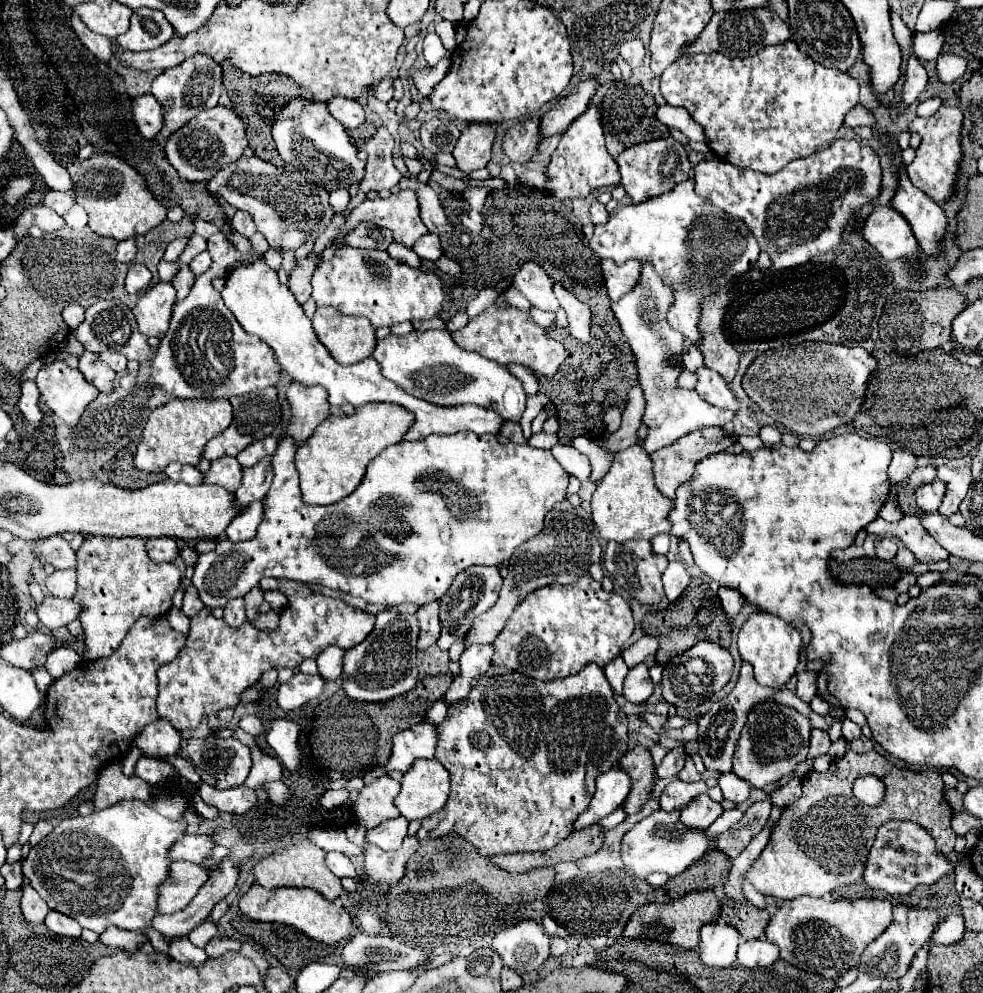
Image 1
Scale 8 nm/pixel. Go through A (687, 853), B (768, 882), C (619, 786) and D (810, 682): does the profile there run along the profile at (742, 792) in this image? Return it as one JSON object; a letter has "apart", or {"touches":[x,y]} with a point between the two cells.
{"A":"apart","B":"apart","C":"apart","D":"apart"}

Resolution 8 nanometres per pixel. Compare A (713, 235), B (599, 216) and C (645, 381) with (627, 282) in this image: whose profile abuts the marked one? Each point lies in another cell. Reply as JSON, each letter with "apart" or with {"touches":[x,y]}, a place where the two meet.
{"A":{"touches":[622,261]},"B":"apart","C":{"touches":[633,286]}}

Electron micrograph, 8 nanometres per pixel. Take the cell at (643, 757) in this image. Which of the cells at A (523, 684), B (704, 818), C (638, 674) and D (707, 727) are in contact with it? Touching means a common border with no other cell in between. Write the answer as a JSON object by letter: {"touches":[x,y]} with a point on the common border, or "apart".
{"A":{"touches":[621,757]},"B":"apart","C":"apart","D":"apart"}

